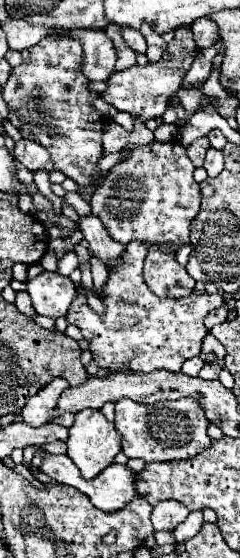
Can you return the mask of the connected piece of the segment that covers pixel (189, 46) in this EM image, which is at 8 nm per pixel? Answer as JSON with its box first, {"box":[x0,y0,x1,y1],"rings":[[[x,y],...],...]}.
{"box":[101,27,199,123],"rings":[[[185,27],[175,31],[173,41],[167,45],[161,61],[157,63],[149,63],[145,67],[135,65],[131,69],[125,71],[117,71],[115,75],[111,75],[111,79],[107,81],[107,89],[101,95],[109,105],[113,105],[117,111],[125,111],[133,117],[139,117],[143,123],[147,123],[149,119],[157,119],[165,113],[167,109],[167,99],[179,91],[179,87],[183,85],[183,77],[189,71],[191,63],[195,61],[195,57],[199,55],[199,47],[193,41],[191,31],[187,31]]]}

